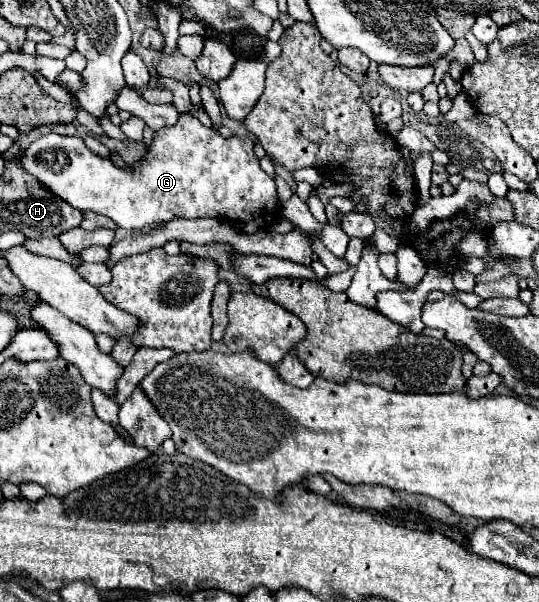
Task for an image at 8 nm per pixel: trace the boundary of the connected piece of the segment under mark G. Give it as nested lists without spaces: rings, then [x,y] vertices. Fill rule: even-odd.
[[[189,113],[179,115],[177,125],[155,131],[155,139],[149,147],[147,157],[141,159],[141,163],[129,171],[123,171],[115,167],[111,159],[103,159],[89,151],[81,137],[65,137],[57,133],[47,133],[33,141],[29,149],[23,151],[21,163],[29,175],[33,175],[41,185],[45,185],[45,189],[67,201],[71,207],[79,209],[81,213],[101,213],[129,231],[139,231],[145,225],[167,223],[175,217],[217,217],[227,221],[255,223],[261,229],[269,229],[271,223],[277,219],[279,197],[275,191],[275,183],[261,169],[259,159],[253,153],[253,139],[235,135],[225,139],[211,127],[199,123],[199,119]]]

